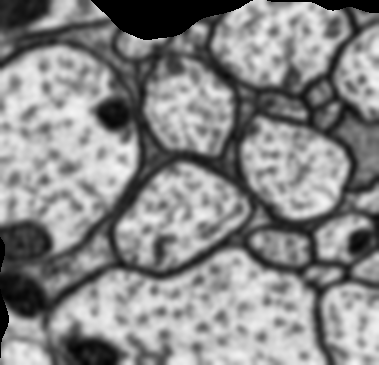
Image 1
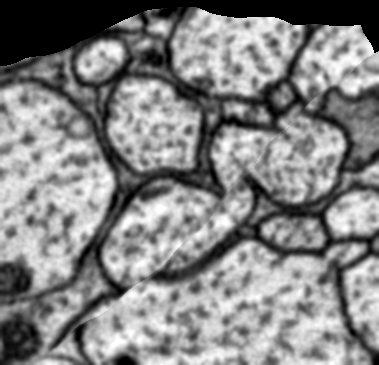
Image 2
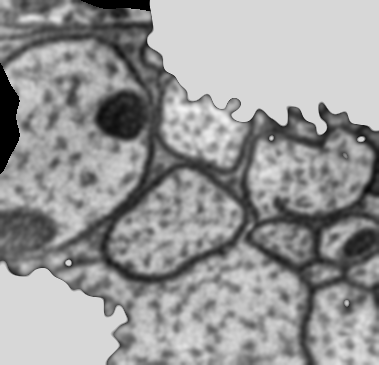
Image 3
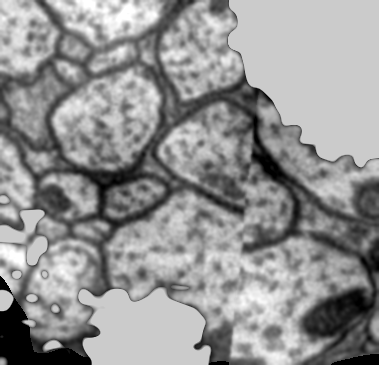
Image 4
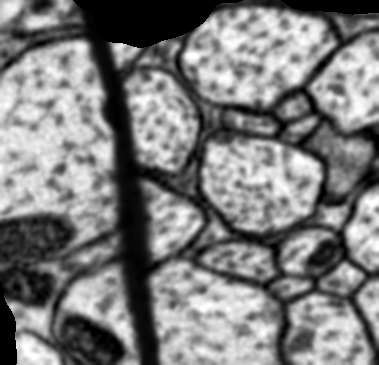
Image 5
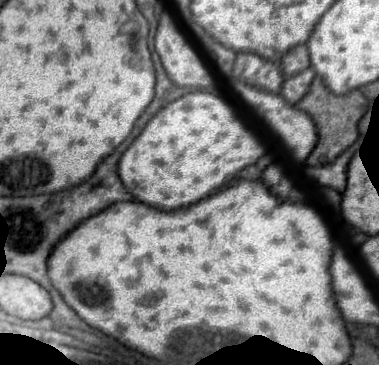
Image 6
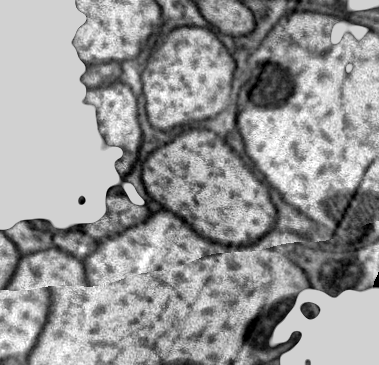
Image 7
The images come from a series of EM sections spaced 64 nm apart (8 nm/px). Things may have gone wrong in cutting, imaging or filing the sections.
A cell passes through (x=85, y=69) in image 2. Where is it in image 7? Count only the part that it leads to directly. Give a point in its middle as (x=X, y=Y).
(x=223, y=11)

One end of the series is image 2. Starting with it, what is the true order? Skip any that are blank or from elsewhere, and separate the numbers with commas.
2, 6, 1, 4, 5, 3, 7

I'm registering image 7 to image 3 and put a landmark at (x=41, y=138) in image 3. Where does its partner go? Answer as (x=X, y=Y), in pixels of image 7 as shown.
(x=352, y=120)

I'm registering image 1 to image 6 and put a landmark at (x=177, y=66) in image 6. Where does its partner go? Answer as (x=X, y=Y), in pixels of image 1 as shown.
(x=162, y=133)

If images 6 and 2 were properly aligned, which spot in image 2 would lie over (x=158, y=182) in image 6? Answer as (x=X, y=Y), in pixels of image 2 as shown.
(x=138, y=268)

